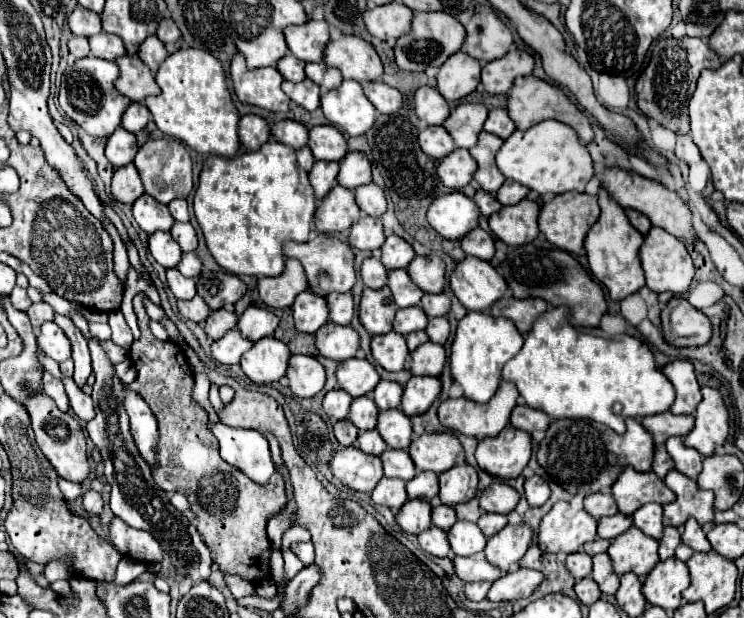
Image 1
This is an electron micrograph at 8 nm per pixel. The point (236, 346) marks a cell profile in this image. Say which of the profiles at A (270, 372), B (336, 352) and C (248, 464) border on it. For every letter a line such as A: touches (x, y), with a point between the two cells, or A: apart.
A: touches (245, 352)
B: apart
C: apart

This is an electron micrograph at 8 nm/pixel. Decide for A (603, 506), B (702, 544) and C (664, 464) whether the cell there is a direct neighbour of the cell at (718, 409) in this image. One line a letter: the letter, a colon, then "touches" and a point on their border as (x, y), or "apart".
A: apart
B: apart
C: apart

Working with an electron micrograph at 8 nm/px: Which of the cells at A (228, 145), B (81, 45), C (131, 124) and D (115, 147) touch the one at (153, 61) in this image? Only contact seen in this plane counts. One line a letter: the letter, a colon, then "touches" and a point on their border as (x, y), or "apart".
A: touches (161, 62)
B: apart
C: apart
D: apart

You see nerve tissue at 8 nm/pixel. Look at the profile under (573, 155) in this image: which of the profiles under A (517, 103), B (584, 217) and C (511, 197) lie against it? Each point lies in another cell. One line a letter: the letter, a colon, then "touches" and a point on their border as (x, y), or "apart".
A: touches (559, 121)
B: touches (564, 193)
C: touches (519, 183)

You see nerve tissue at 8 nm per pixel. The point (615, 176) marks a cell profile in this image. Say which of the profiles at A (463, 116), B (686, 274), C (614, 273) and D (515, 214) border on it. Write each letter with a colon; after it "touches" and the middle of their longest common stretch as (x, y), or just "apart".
A: apart
B: touches (669, 233)
C: touches (612, 197)
D: apart

